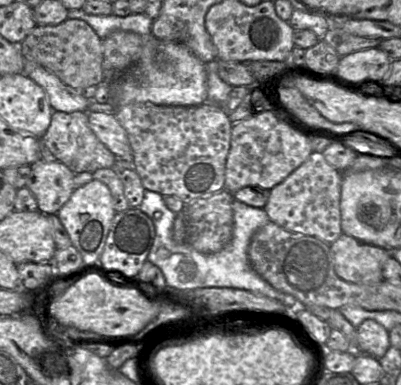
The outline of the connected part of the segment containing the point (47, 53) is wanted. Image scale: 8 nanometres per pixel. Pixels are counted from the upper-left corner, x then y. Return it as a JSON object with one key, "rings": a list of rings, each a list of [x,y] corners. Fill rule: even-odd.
{"rings":[[[68,18],[55,25],[36,25],[19,44],[19,48],[25,60],[44,67],[76,90],[104,82],[102,39],[81,19]]]}

